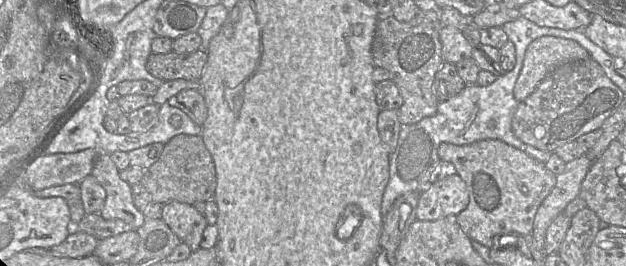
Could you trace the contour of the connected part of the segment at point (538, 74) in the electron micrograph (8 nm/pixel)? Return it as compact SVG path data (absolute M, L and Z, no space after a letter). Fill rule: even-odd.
M553 36L535 39L527 47L513 90L515 99L524 101L556 68L588 58L589 52L574 40Z

